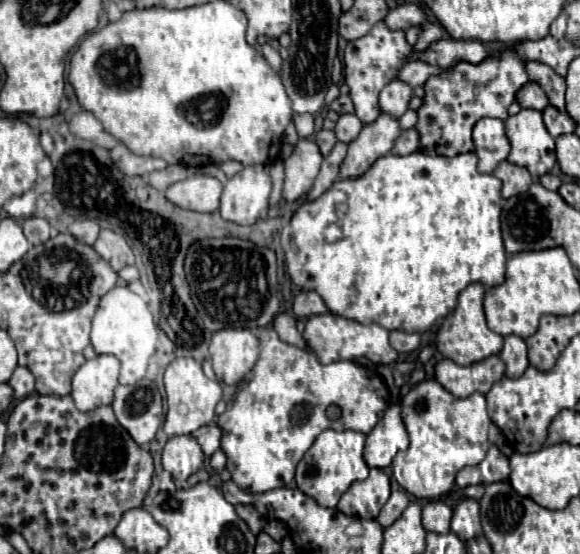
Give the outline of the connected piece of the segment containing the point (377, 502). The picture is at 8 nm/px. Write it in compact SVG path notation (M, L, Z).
M371 469L369 477L363 481L353 483L349 491L341 497L337 509L345 515L359 515L367 519L375 519L381 507L387 503L391 485L387 487L389 477L381 469Z

